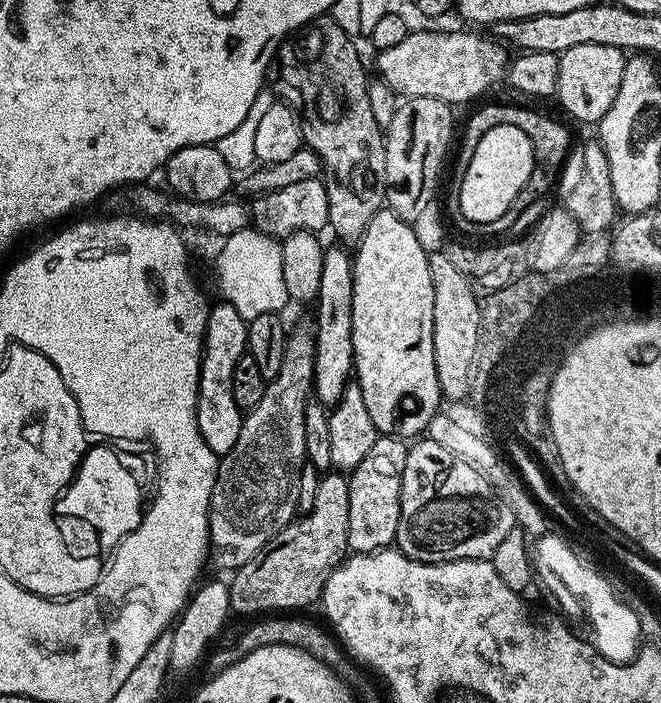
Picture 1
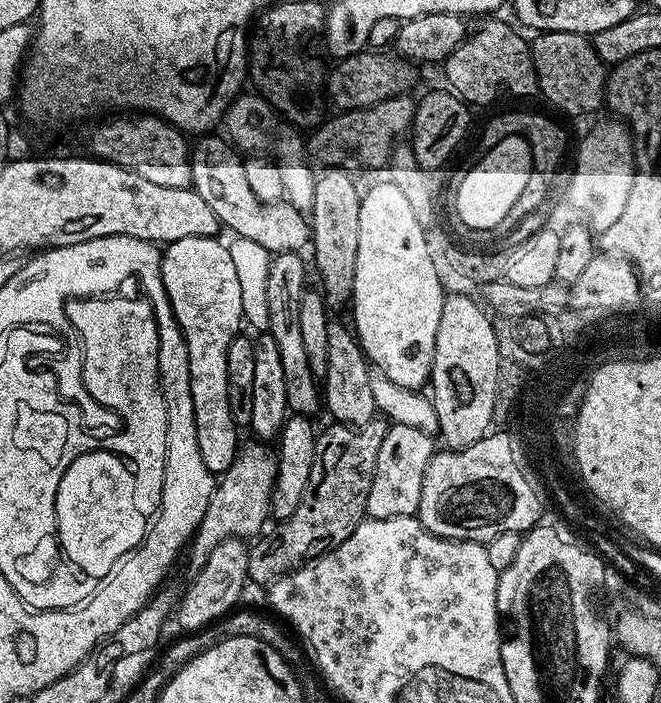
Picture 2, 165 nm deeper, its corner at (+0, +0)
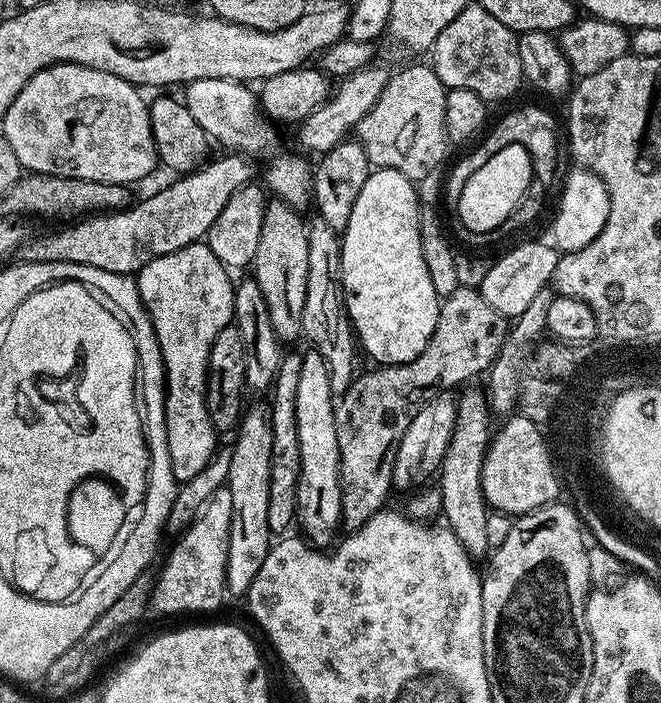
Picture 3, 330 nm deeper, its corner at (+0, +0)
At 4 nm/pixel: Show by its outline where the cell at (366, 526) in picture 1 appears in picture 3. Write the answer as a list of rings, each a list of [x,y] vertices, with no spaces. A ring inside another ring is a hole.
[[[451,391],[442,392],[426,401],[422,410],[414,414],[414,422],[406,426],[406,434],[402,434],[402,442],[398,442],[392,475],[393,489],[419,489],[431,481],[428,480],[431,476],[433,479],[439,473],[440,463],[450,446],[452,431],[456,425],[456,401],[457,397]]]

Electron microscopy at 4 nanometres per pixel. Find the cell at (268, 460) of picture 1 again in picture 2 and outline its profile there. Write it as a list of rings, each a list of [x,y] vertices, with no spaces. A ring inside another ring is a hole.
[[[251,443],[245,448],[243,445],[237,451],[232,465],[216,481],[210,506],[206,506],[206,514],[202,514],[202,522],[186,552],[186,560],[188,556],[188,564],[192,570],[206,566],[206,558],[210,558],[214,546],[218,546],[222,541],[249,538],[248,536],[252,535],[255,537],[265,527],[263,524],[269,523],[272,491],[276,481],[276,453],[267,443]]]

